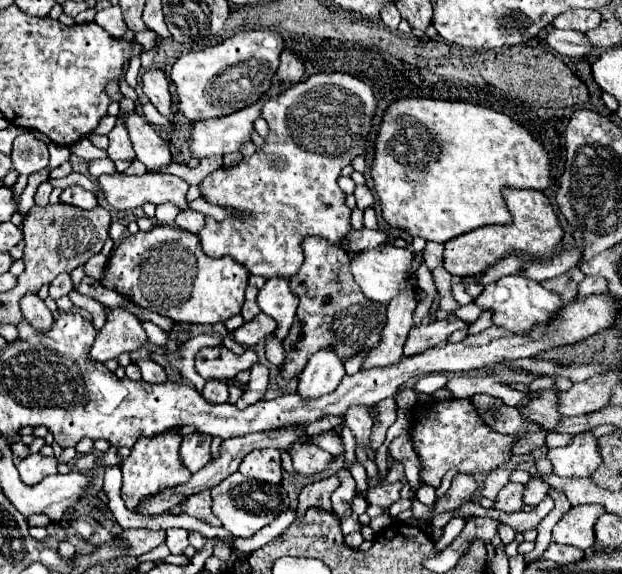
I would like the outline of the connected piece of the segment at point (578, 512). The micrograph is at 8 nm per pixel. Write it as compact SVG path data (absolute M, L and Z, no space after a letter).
M598 504L572 506L552 530L552 540L556 544L570 544L580 550L594 546L594 522L604 514Z

